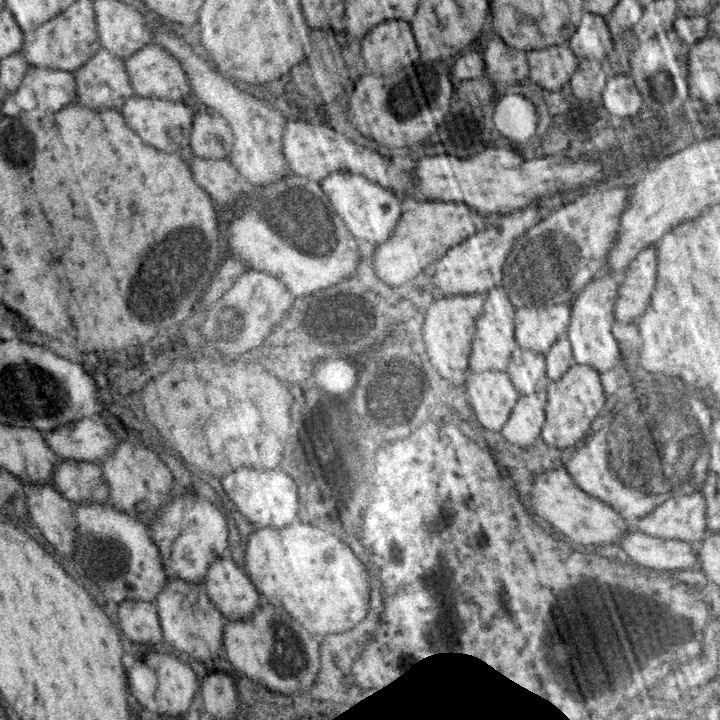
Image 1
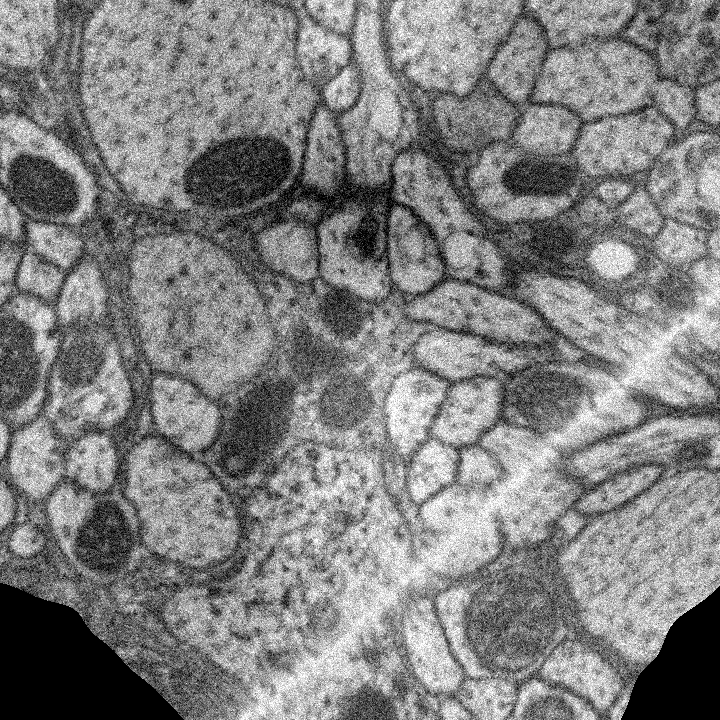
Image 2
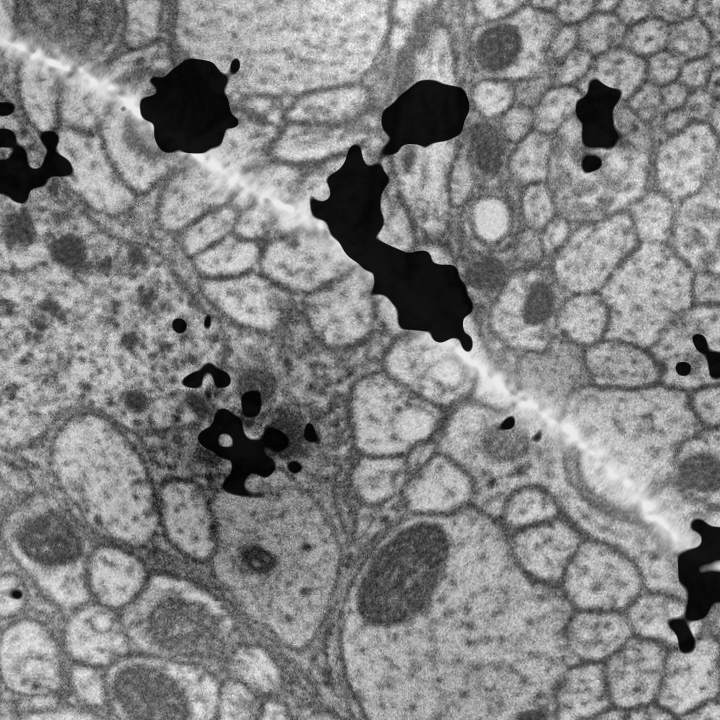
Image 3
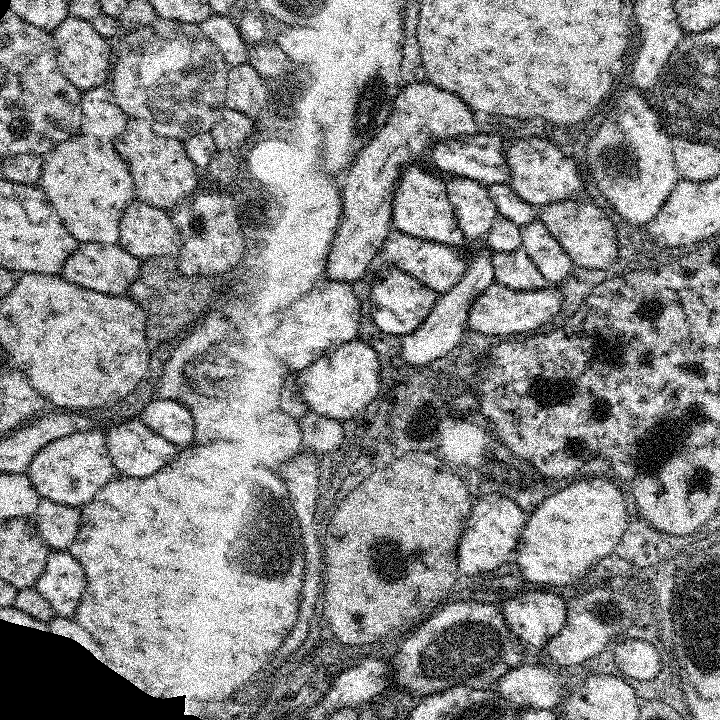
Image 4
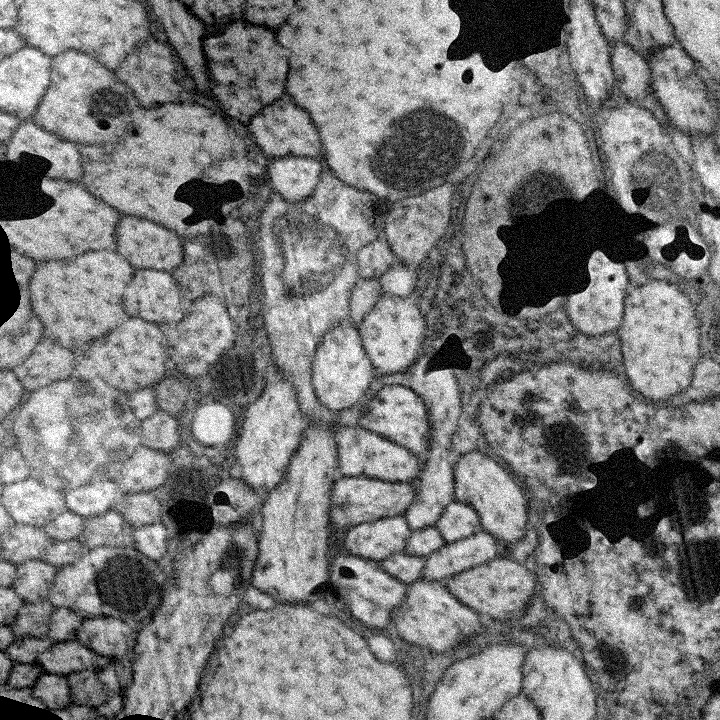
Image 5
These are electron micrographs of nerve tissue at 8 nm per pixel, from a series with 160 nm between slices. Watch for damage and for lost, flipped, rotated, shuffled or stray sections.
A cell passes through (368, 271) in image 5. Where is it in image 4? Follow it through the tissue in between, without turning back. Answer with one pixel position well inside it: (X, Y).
(277, 438)

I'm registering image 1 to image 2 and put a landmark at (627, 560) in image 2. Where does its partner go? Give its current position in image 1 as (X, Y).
(705, 324)

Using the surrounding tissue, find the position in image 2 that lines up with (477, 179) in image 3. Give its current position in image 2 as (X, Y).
(645, 290)

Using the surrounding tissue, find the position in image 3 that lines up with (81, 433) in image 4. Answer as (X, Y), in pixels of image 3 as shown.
(609, 542)

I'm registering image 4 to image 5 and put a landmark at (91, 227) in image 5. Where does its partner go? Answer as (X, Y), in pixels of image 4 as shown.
(51, 246)

